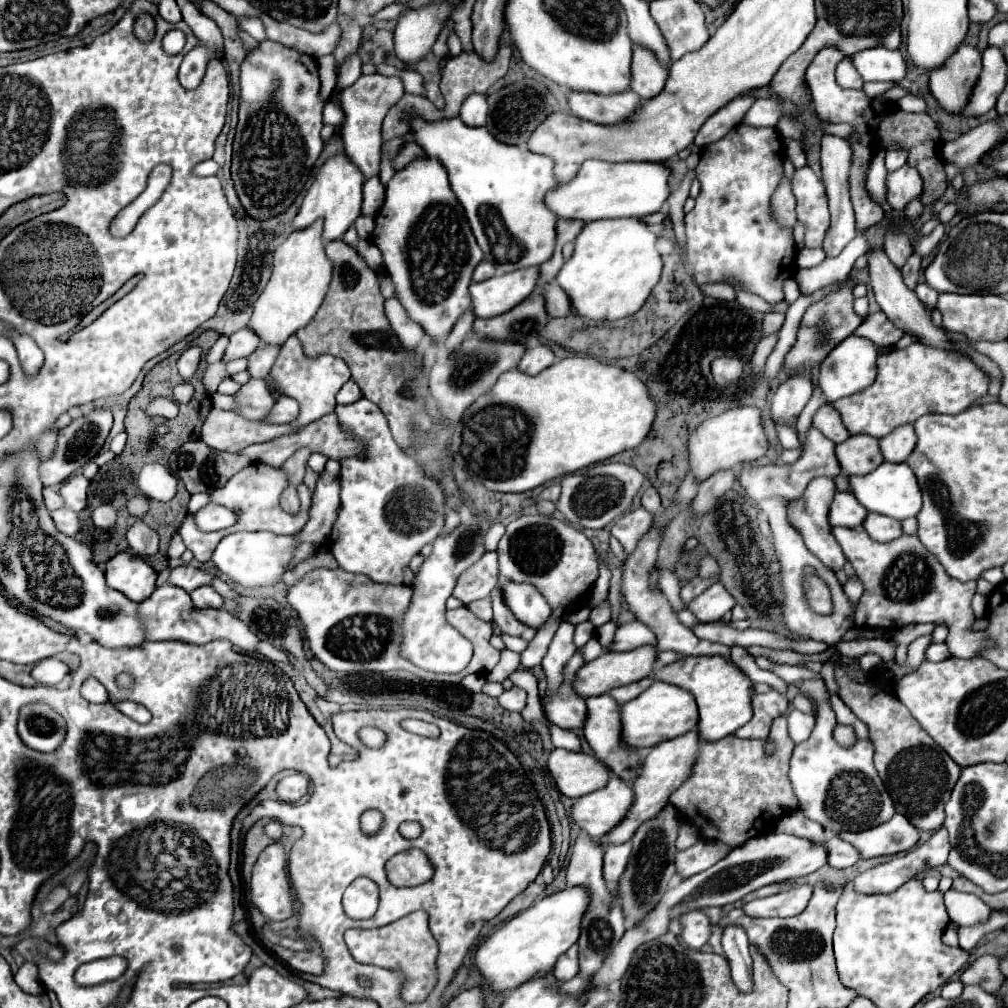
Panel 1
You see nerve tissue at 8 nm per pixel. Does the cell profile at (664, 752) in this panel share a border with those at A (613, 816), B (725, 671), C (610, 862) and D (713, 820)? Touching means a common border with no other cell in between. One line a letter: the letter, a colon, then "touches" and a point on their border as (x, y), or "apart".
A: touches (627, 815)
B: touches (699, 736)
C: touches (617, 842)
D: touches (688, 777)

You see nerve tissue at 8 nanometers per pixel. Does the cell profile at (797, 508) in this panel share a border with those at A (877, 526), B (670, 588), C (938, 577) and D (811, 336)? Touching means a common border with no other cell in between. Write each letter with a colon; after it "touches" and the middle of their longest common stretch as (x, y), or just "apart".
A: apart
B: apart
C: touches (838, 544)
D: apart

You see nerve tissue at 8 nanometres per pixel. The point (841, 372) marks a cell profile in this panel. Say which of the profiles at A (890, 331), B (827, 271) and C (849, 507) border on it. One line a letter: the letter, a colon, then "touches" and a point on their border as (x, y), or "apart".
A: touches (868, 338)
B: apart
C: apart

